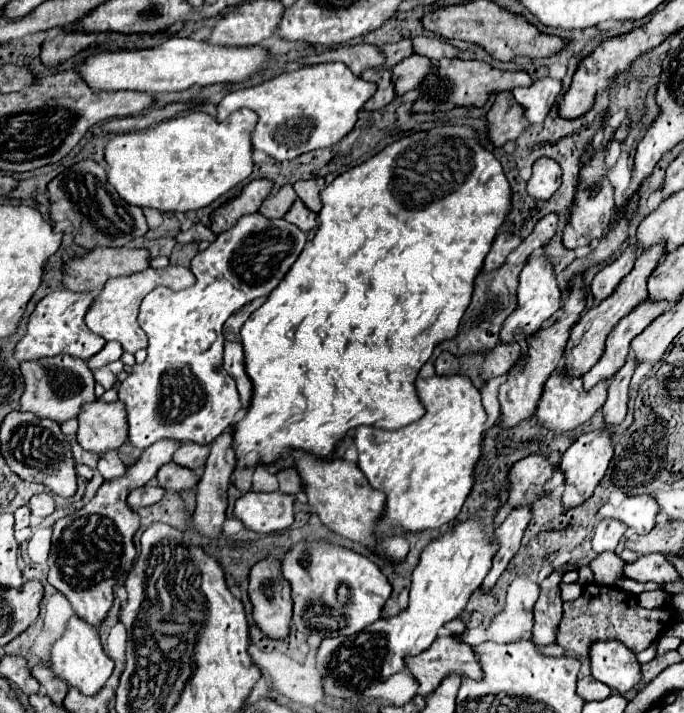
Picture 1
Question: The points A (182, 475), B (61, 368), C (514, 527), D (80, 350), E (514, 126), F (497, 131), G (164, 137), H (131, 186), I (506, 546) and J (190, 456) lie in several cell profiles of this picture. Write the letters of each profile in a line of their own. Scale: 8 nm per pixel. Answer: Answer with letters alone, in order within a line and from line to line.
A
B
C I
D
E F
G H
J

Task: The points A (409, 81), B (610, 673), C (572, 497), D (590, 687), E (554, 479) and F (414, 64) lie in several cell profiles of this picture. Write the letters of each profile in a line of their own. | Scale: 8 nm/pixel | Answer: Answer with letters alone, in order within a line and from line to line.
A F
B
C
D
E

